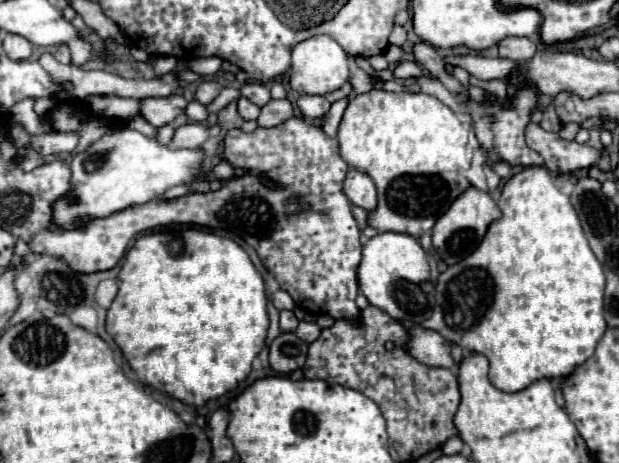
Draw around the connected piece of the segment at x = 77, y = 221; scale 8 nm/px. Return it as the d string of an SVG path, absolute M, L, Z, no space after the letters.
M116 126L114 132L104 134L100 140L96 140L94 144L90 144L88 150L78 152L76 156L72 156L72 194L68 198L62 198L54 204L54 222L60 228L76 228L96 216L110 216L112 212L136 206L136 204L146 204L150 200L160 198L168 188L176 186L176 184L188 184L196 178L200 178L202 172L202 162L206 158L202 148L180 148L180 150L172 150L170 142L174 136L174 128L172 126L162 126L154 138L148 138L144 134L140 134L138 130L130 130L128 126Z

